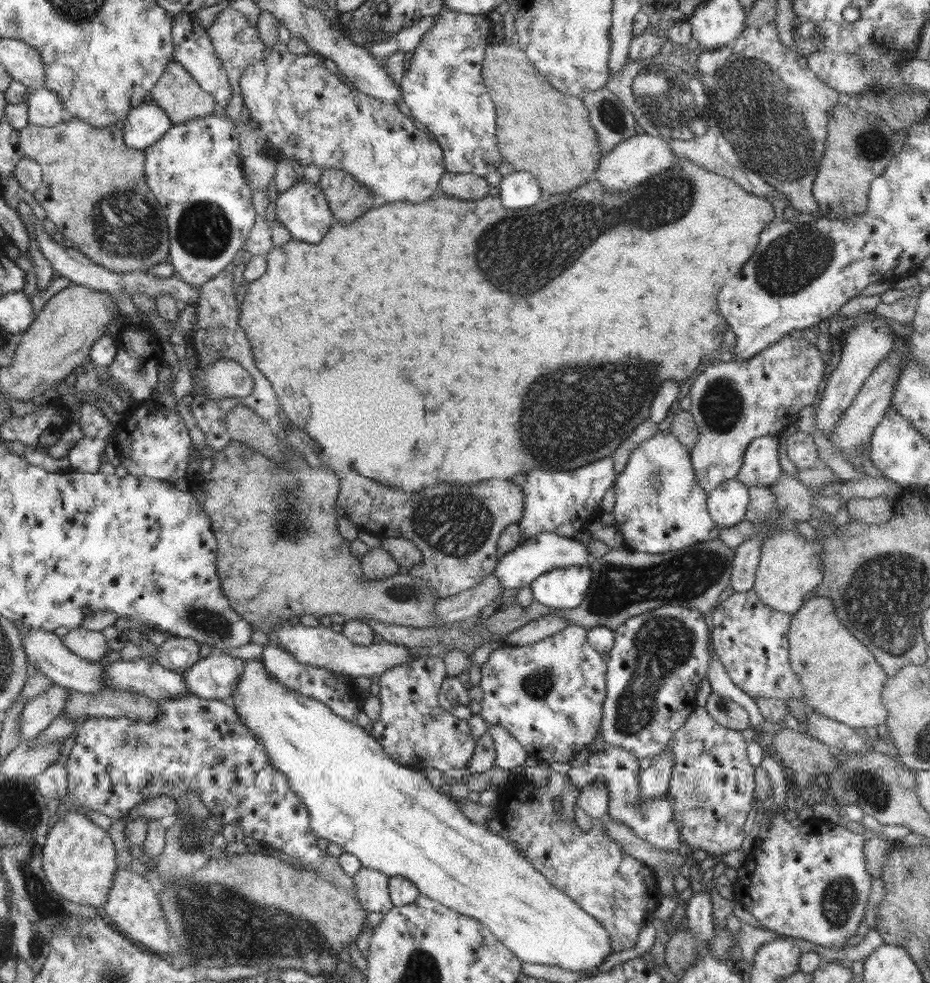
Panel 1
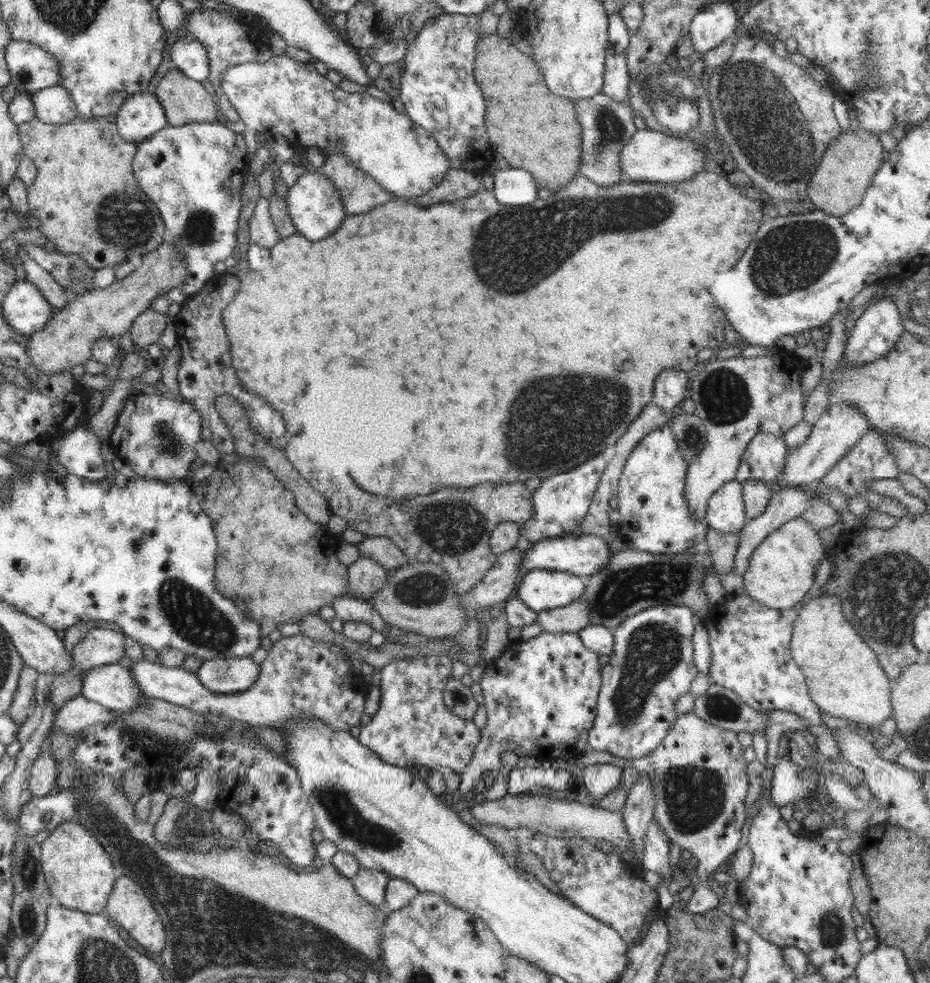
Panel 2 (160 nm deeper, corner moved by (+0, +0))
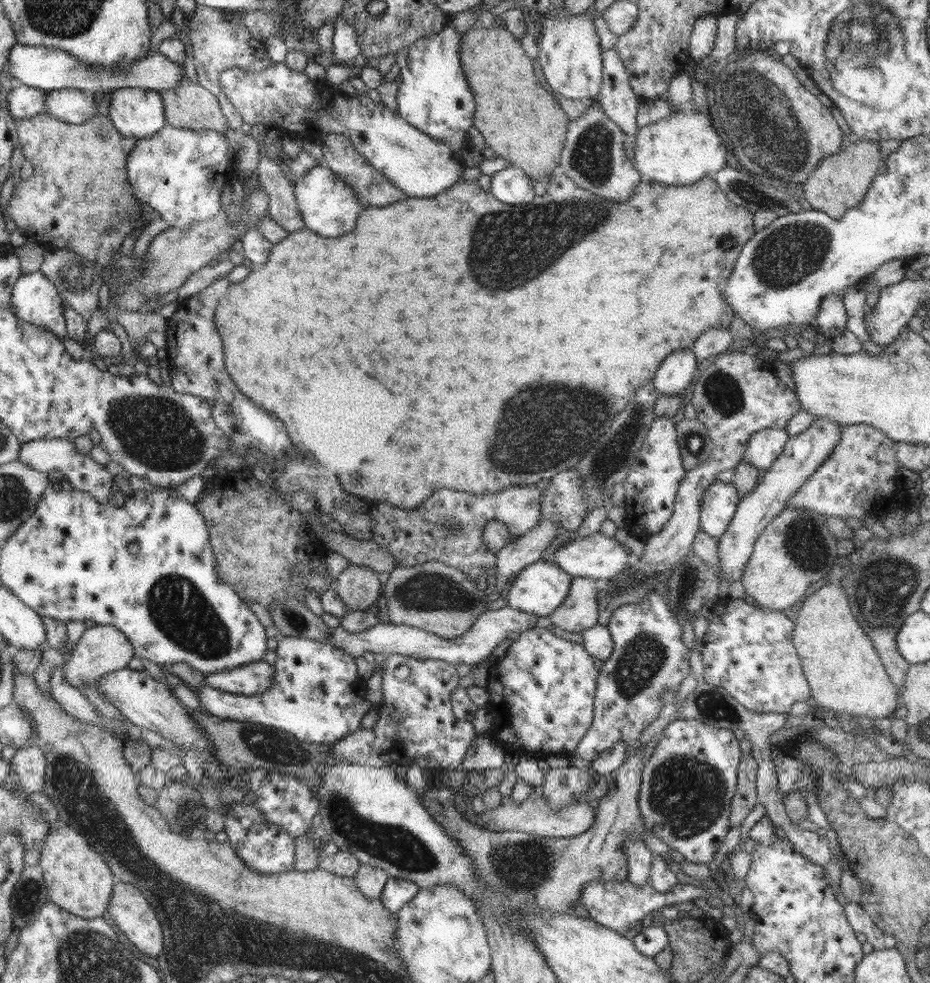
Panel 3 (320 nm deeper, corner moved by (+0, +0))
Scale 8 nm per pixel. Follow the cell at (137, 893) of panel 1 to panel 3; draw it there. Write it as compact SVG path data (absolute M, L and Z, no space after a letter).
M116 881L107 911L139 952L152 958L162 952L162 926L155 909L136 886Z

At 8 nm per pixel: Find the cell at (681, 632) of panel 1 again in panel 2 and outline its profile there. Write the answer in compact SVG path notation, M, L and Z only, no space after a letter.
M684 606L646 608L626 618L612 630L613 654L601 670L601 687L597 698L594 726L588 736L590 750L606 752L626 760L650 754L674 728L677 716L674 702L690 691L690 682L699 673L694 664L693 636L697 625L696 614Z

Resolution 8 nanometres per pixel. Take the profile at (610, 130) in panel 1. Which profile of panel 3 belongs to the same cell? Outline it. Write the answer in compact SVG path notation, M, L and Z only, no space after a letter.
M596 99L588 101L586 114L570 121L558 170L567 175L574 185L583 188L590 194L612 200L612 202L624 202L635 193L636 187L642 182L638 170L634 168L635 166L624 153L624 134L626 132L606 116Z

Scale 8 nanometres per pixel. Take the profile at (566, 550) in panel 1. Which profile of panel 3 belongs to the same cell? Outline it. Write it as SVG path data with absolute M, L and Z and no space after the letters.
M598 532L561 545L554 552L551 562L562 568L571 577L590 577L598 580L599 583L605 583L629 568L628 549L615 538L610 538Z

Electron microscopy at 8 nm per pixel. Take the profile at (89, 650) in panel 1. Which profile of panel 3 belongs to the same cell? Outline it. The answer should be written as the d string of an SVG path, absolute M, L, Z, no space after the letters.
M96 625L94 628L88 627L75 644L69 659L63 665L64 676L73 687L81 690L83 684L88 681L98 680L105 674L127 668L131 659L135 657L132 647L126 636L114 626Z

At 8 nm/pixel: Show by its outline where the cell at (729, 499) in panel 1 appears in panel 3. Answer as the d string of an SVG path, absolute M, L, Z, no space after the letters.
M728 477L714 481L701 496L699 527L710 536L721 537L735 515L739 498Z

